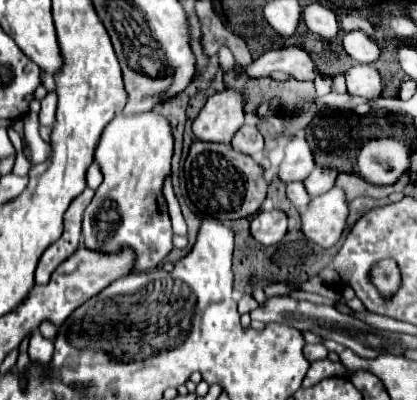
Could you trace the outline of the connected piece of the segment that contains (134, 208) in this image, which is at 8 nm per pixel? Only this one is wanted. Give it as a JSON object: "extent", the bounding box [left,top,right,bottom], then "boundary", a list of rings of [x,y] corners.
{"extent":[82,113,174,271],"boundary":[[[140,113],[140,115],[118,115],[106,129],[94,151],[94,161],[100,165],[104,175],[102,185],[96,189],[94,199],[84,211],[82,237],[84,247],[104,253],[114,253],[122,247],[132,247],[136,251],[136,271],[154,269],[172,251],[172,225],[168,217],[168,205],[162,195],[164,177],[170,173],[170,159],[174,153],[174,135],[170,121],[160,113]]]}

